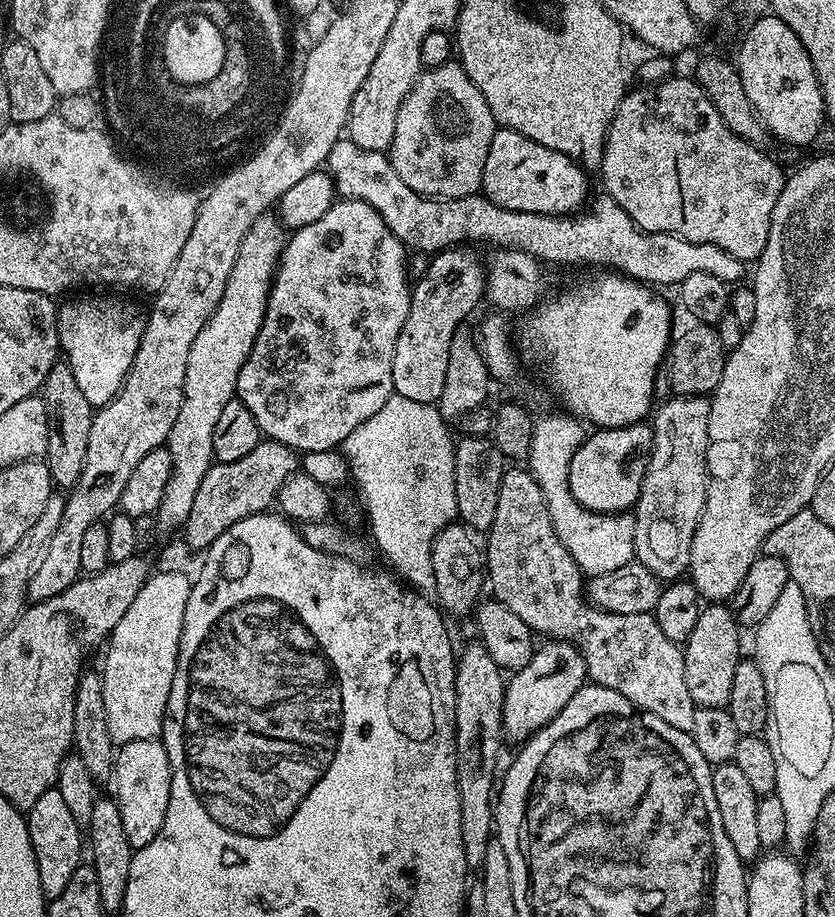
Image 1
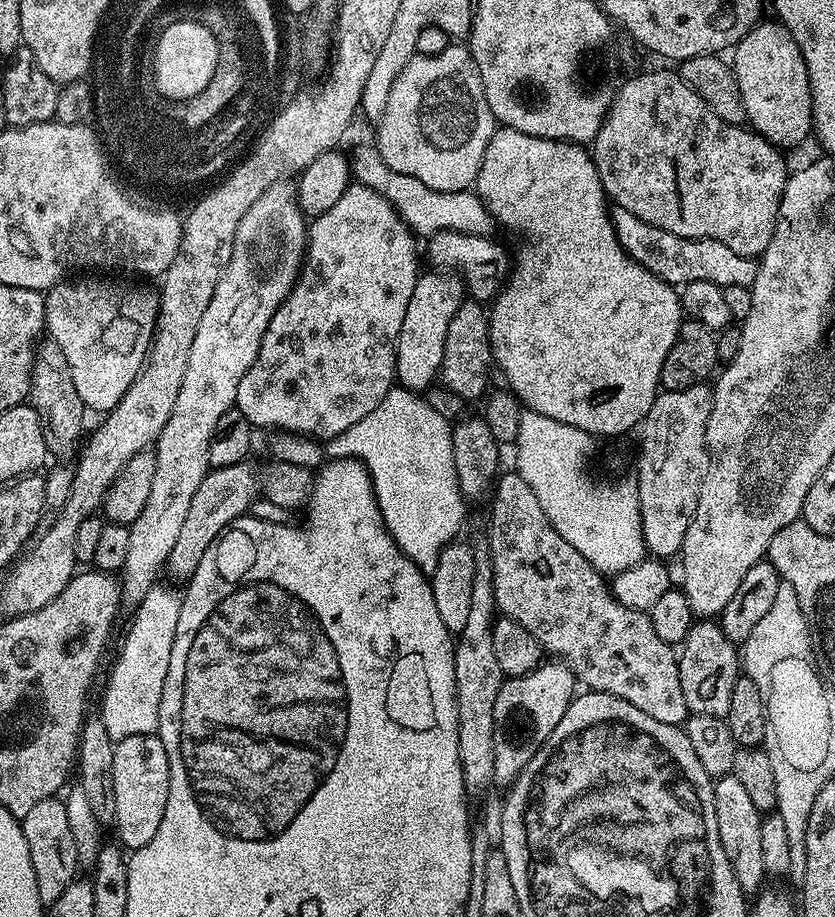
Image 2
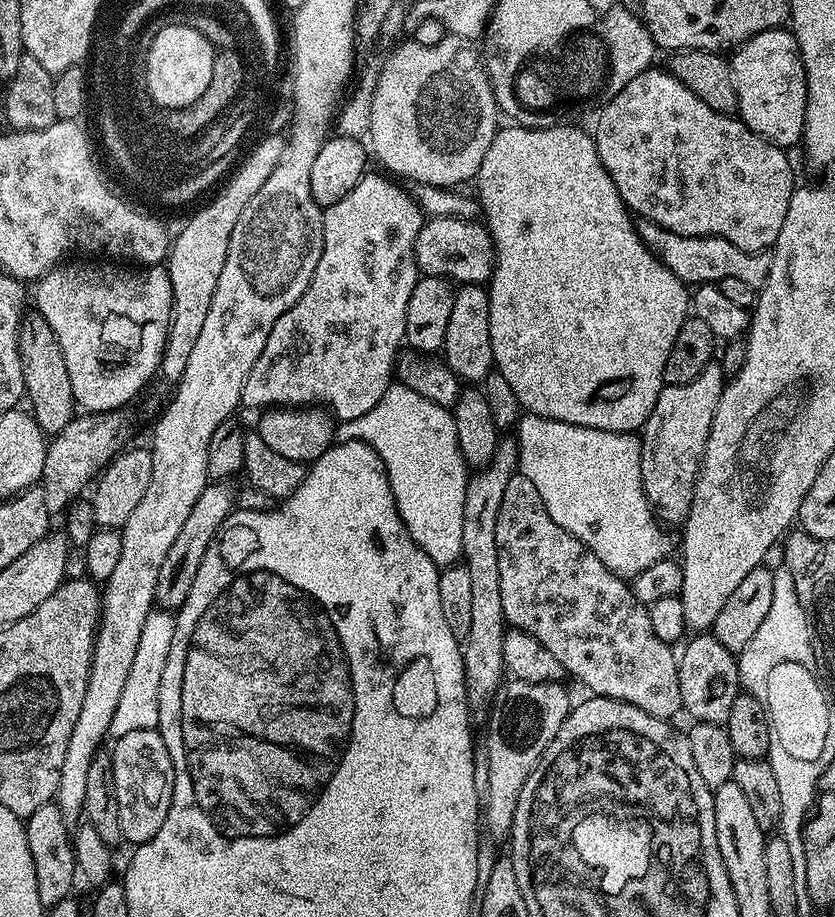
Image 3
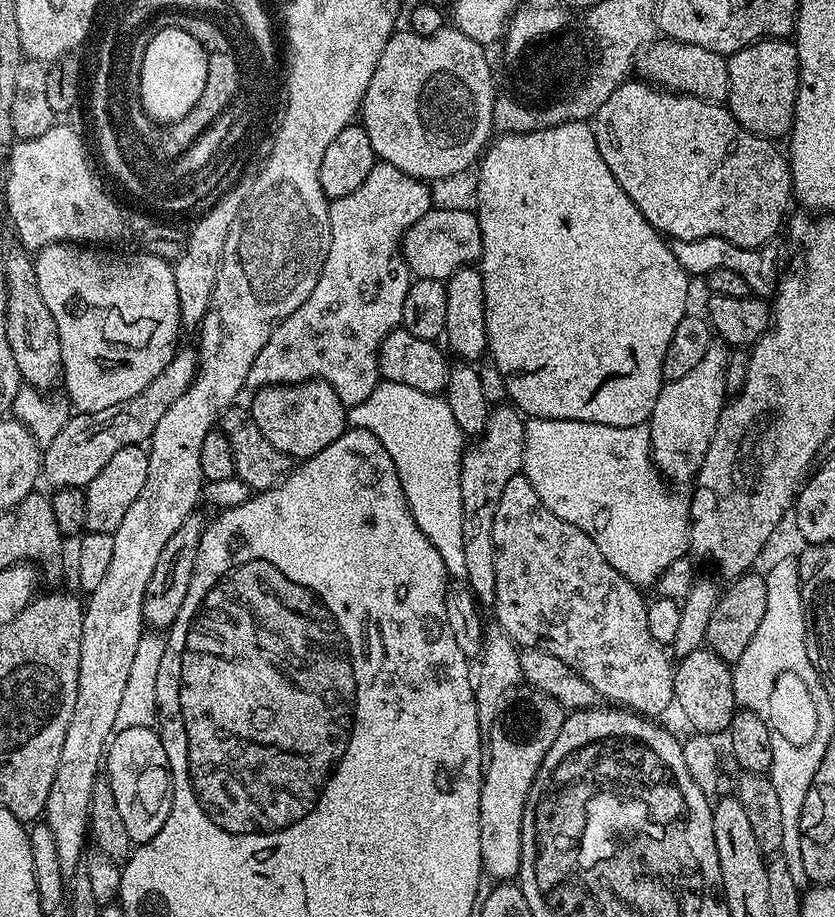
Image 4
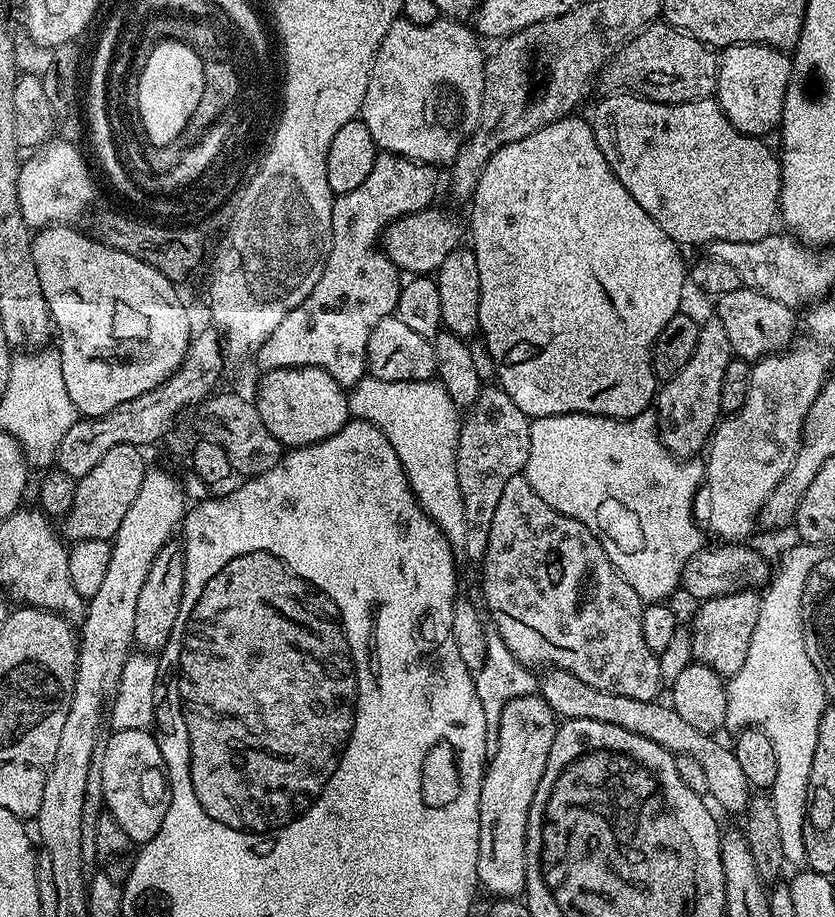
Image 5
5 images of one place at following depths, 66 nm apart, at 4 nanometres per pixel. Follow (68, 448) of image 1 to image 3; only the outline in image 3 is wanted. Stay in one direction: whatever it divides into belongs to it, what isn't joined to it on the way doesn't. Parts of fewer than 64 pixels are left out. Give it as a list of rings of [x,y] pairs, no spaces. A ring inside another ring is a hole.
[[[36,310],[29,311],[21,319],[18,330],[18,354],[24,367],[26,400],[27,403],[32,403],[30,411],[44,433],[49,437],[57,436],[74,419],[78,405],[71,389],[62,346],[59,345],[54,330],[50,328],[50,323]]]

